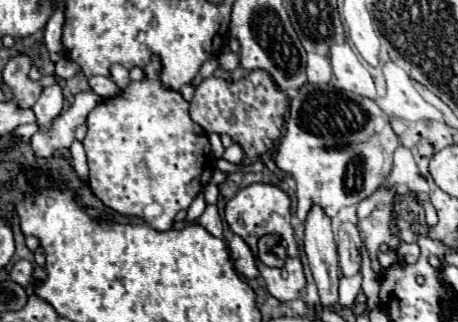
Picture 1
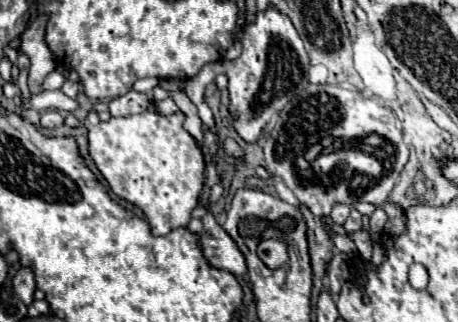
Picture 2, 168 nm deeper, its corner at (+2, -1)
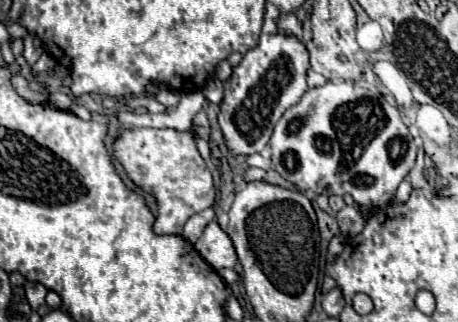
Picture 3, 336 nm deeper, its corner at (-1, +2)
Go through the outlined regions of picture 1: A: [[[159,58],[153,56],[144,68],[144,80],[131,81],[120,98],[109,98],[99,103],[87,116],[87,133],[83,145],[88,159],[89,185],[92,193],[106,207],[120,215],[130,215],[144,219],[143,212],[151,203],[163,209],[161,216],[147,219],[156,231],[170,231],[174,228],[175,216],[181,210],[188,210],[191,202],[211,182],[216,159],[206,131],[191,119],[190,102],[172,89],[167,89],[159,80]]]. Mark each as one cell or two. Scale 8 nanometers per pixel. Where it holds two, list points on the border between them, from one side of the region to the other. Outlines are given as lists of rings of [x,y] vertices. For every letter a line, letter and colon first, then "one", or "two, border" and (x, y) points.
A: one

